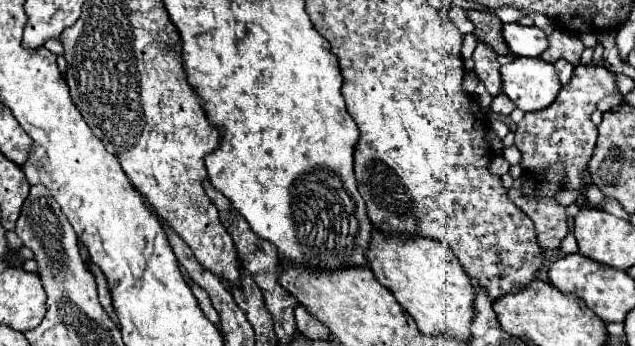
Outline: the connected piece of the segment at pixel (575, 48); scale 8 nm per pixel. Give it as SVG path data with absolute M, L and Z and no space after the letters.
M554 31L548 35L548 51L544 51L540 57L548 63L556 63L558 59L566 59L572 65L580 63L580 55L584 51L584 45L578 35L566 35L566 31Z

